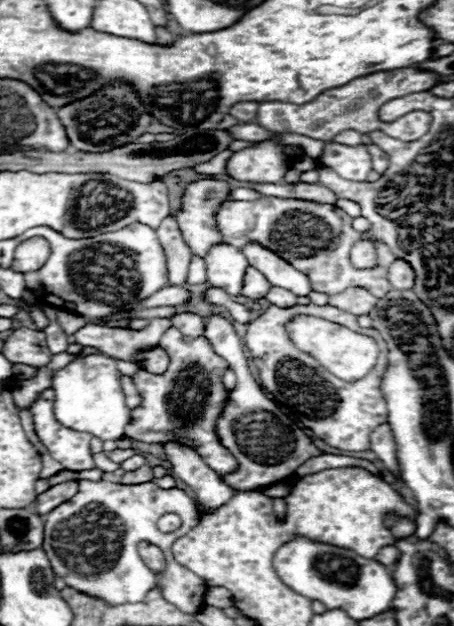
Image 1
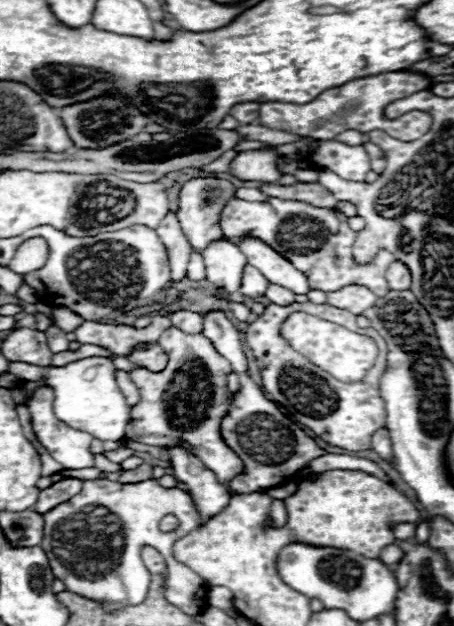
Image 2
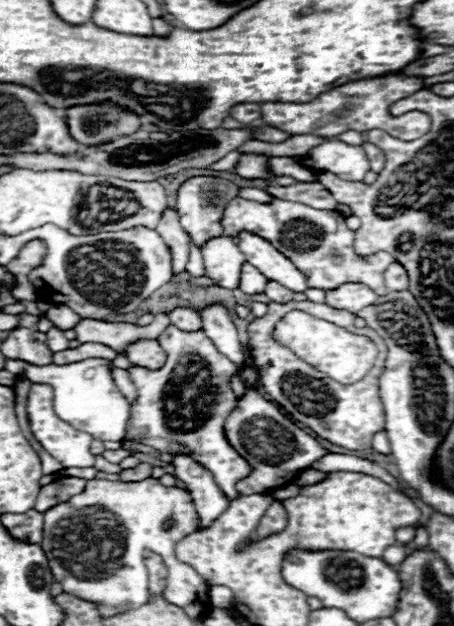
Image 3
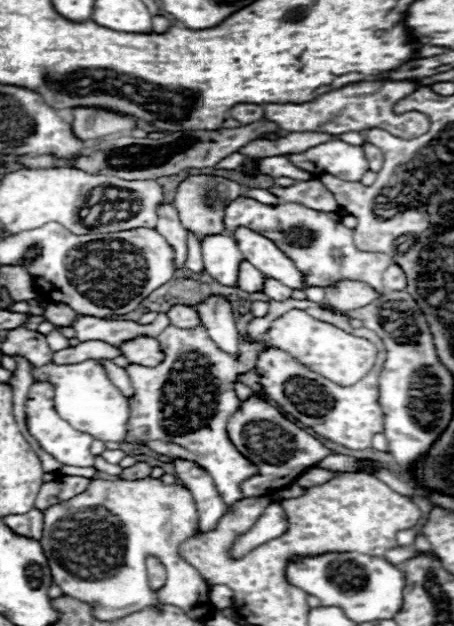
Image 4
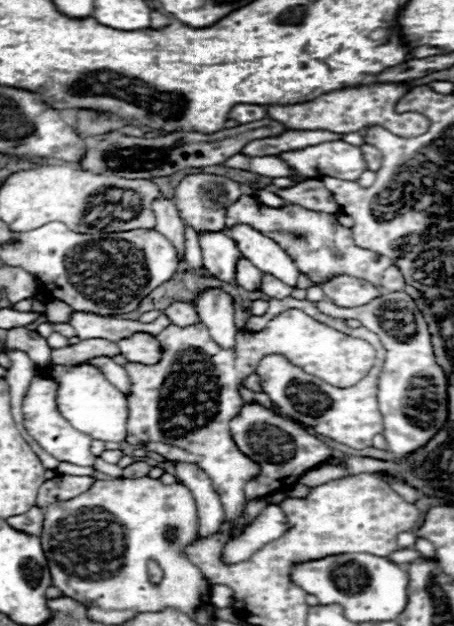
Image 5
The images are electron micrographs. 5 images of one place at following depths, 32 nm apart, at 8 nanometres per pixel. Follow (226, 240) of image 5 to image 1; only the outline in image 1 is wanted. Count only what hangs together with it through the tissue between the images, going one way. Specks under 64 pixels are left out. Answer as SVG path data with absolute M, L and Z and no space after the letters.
M216 244L216 248L210 248L204 262L210 286L222 288L230 296L238 296L242 292L248 262L240 250L228 244Z

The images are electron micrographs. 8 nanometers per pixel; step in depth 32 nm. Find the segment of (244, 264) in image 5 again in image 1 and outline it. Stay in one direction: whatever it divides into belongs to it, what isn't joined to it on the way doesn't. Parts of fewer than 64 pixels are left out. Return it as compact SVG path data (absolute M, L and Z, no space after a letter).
M250 266L248 272L246 272L246 276L244 276L244 290L242 290L242 294L246 298L258 300L258 298L266 298L268 290L270 290L268 280L260 272L256 272L256 268Z

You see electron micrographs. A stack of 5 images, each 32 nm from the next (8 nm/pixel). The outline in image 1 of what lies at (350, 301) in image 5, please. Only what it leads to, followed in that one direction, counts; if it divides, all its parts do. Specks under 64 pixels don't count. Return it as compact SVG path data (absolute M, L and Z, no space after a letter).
M348 288L336 296L330 296L330 306L350 312L354 316L364 316L376 308L376 298L370 292L364 292L364 288Z

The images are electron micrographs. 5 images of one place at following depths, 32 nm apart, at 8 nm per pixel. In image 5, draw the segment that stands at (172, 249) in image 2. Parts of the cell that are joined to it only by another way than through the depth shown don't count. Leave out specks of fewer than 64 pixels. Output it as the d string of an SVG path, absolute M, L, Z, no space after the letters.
M156 200L154 204L154 212L156 212L156 232L164 234L172 246L176 248L178 252L178 262L184 260L184 224L180 220L180 214L178 214L178 208L174 204L174 200Z

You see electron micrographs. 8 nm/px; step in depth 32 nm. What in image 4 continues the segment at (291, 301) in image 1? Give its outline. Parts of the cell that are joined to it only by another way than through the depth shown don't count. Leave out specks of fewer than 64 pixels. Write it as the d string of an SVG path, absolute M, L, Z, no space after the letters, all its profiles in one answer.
M266 280L264 282L264 294L270 300L276 300L276 302L282 302L282 300L292 298L292 290L290 288L284 288L284 284L280 284L276 280Z

